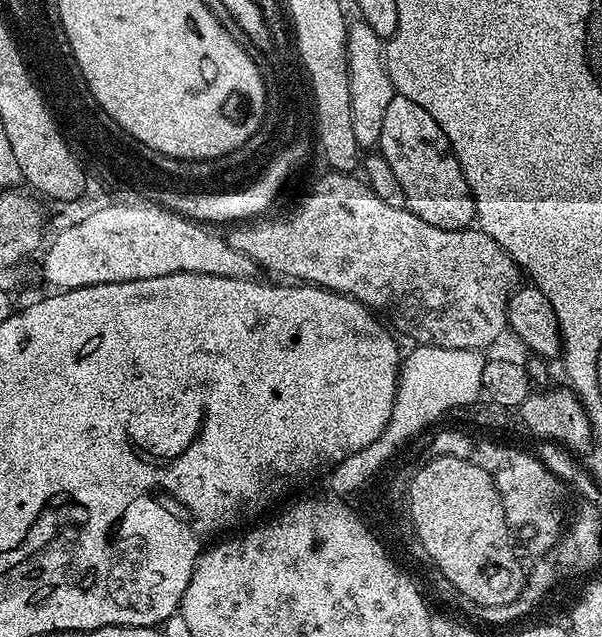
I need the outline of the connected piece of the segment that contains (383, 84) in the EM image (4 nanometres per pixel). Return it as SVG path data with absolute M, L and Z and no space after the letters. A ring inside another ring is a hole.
M356 20L347 27L346 57L349 66L349 106L351 107L352 134L359 149L377 147L384 113L394 97L394 81L388 78L385 45L366 22Z

